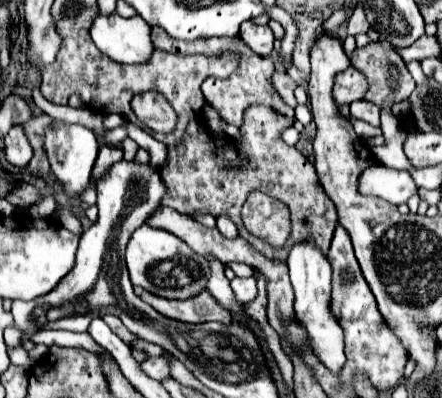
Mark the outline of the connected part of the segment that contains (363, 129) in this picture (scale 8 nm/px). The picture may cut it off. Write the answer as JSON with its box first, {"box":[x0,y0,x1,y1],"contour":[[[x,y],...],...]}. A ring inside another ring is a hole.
{"box":[352,119,382,137],"contour":[[[352,119],[352,125],[354,125],[354,131],[356,131],[360,137],[378,137],[378,135],[382,135],[380,127],[372,127],[372,125],[364,123],[364,121]]]}

